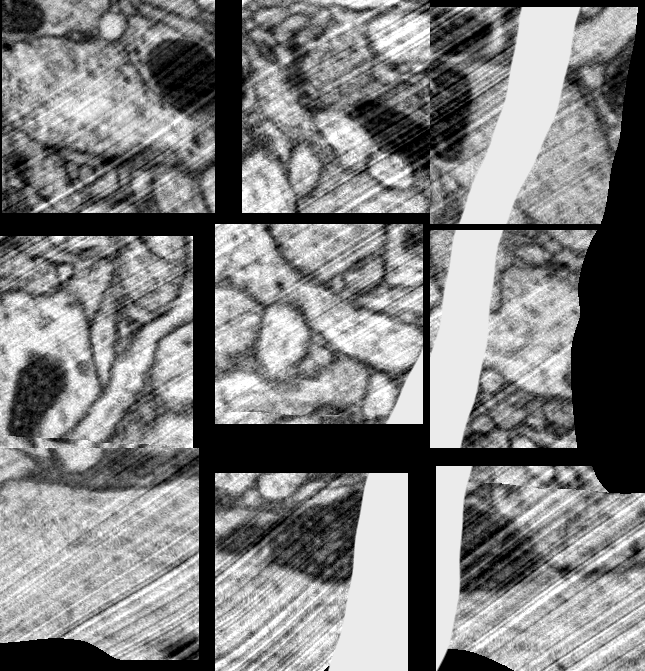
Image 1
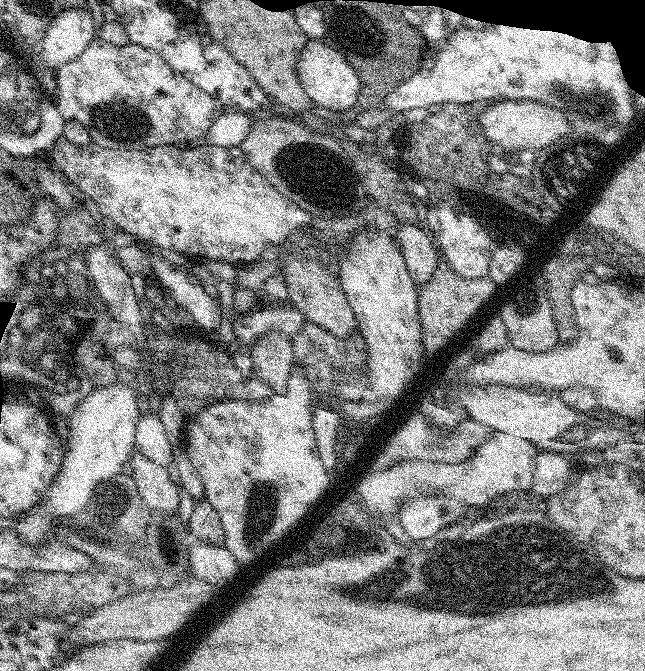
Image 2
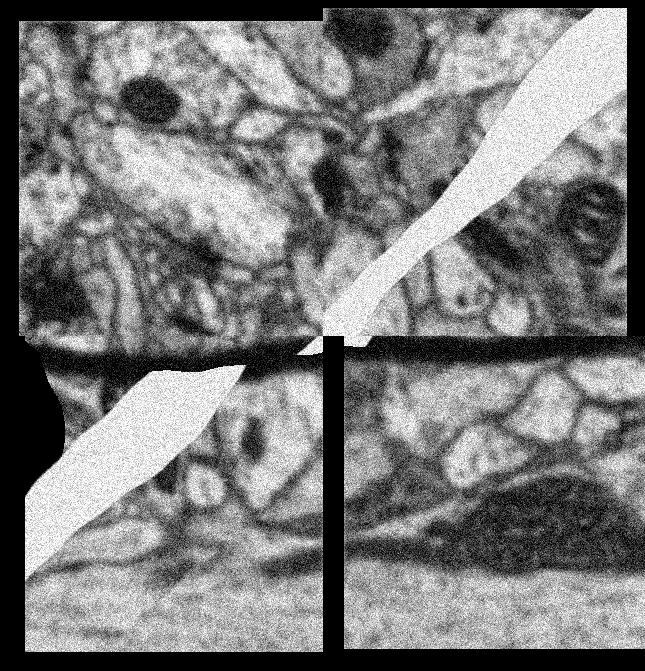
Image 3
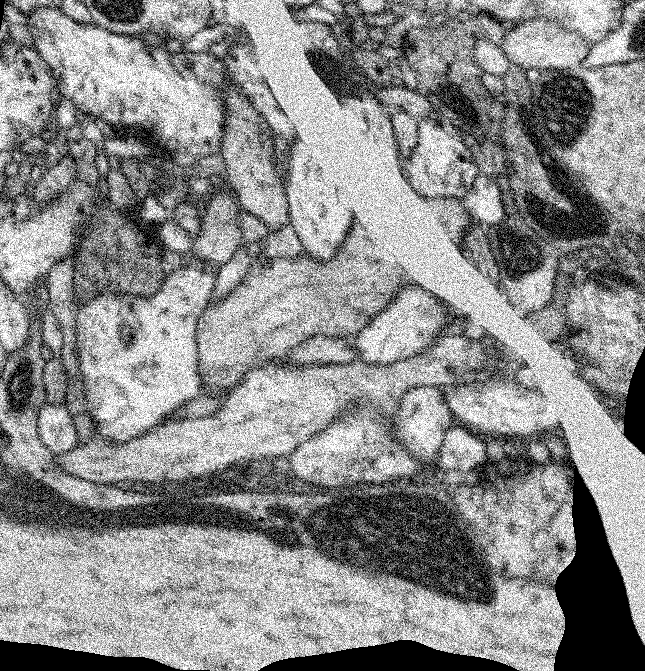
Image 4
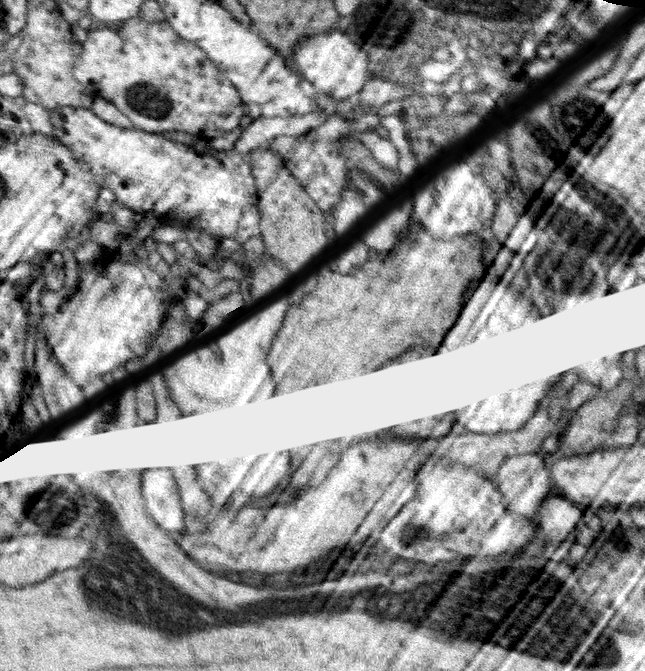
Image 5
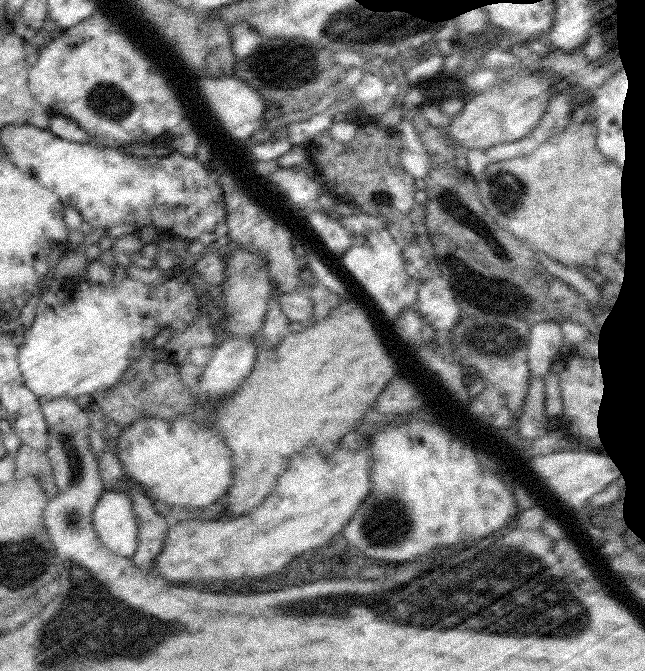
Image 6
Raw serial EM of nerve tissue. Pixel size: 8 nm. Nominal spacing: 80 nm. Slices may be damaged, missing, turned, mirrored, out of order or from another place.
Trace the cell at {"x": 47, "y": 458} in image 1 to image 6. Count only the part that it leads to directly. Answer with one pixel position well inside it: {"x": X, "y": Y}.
{"x": 114, "y": 521}

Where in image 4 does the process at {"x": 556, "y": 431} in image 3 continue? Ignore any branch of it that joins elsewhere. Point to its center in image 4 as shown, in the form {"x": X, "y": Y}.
{"x": 419, "y": 427}

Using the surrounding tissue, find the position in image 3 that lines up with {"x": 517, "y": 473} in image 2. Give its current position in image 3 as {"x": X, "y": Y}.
{"x": 558, "y": 423}

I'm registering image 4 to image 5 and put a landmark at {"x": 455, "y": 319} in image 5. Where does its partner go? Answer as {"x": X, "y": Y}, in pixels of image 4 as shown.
{"x": 381, "y": 304}

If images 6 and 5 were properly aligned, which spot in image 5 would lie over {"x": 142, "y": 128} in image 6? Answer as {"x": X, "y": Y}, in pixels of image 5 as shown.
{"x": 178, "y": 126}

